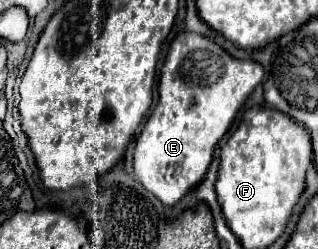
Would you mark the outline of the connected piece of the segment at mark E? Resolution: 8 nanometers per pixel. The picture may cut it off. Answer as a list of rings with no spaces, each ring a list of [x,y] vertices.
[[[181,33],[171,43],[167,59],[161,67],[159,101],[149,115],[141,135],[135,141],[135,177],[149,189],[163,205],[175,205],[189,189],[199,185],[213,159],[213,149],[229,131],[235,115],[245,105],[253,89],[263,81],[263,67],[255,61],[239,61],[225,53],[219,45],[199,33]]]

